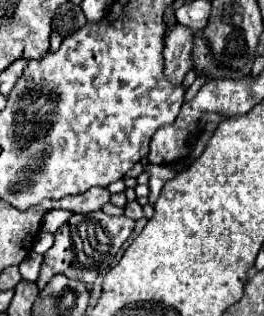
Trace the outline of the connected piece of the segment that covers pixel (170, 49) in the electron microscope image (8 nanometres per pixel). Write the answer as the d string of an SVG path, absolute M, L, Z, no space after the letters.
M177 24L165 38L165 78L173 84L181 84L185 74L191 70L191 48L193 30Z

